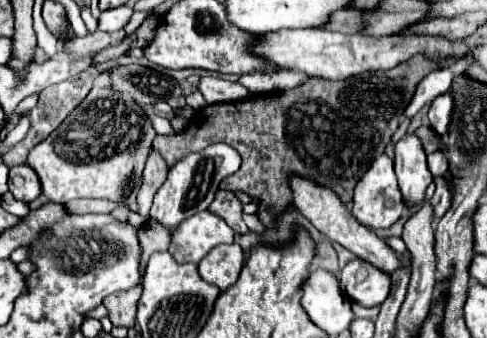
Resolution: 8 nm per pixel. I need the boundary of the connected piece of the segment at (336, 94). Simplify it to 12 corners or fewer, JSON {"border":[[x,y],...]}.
{"border":[[455,61],[215,103],[157,135],[173,167],[227,143],[221,189],[291,203],[289,173],[343,203],[391,143],[419,81]]}

